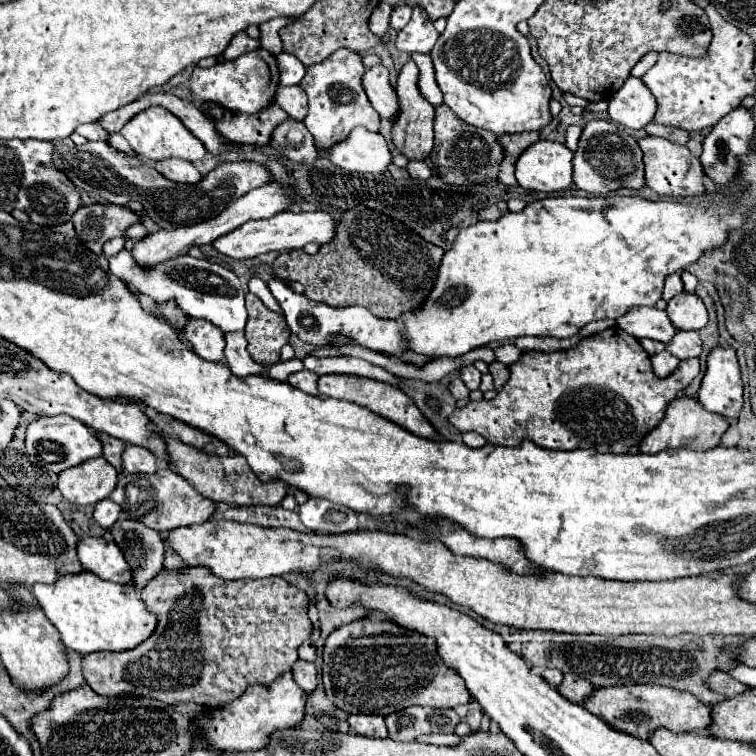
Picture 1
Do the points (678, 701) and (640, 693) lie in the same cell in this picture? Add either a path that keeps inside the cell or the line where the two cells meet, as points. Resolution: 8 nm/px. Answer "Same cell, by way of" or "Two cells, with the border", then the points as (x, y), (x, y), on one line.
Same cell, by way of (659, 696)

